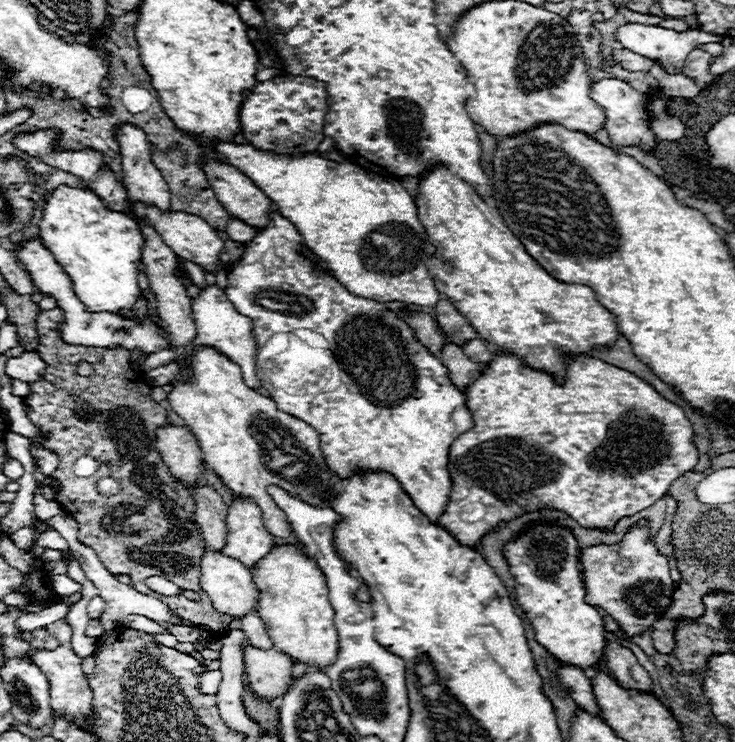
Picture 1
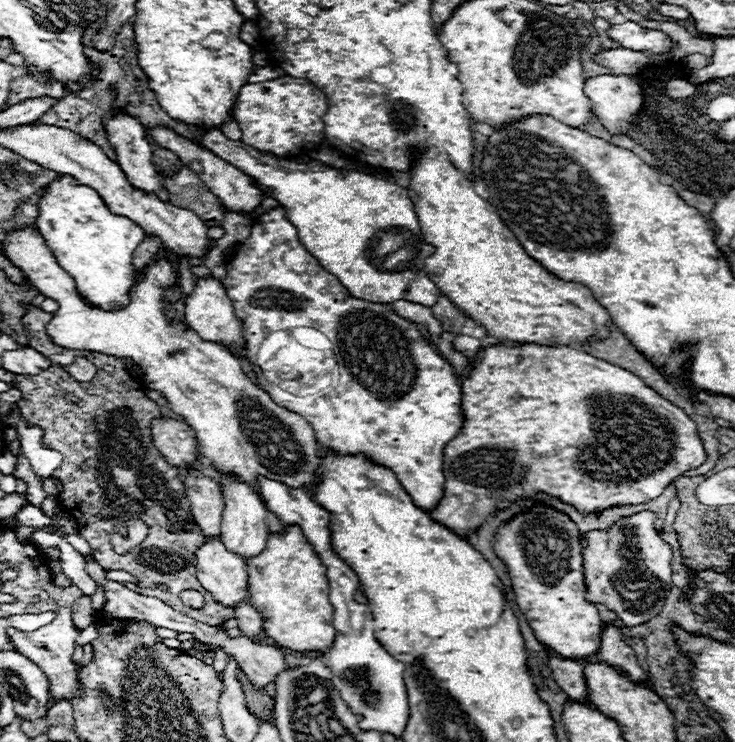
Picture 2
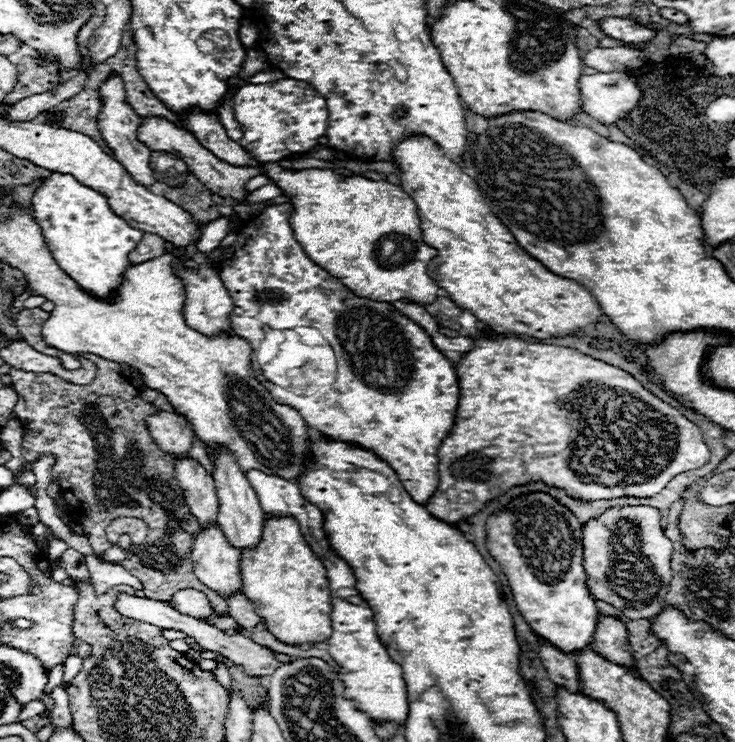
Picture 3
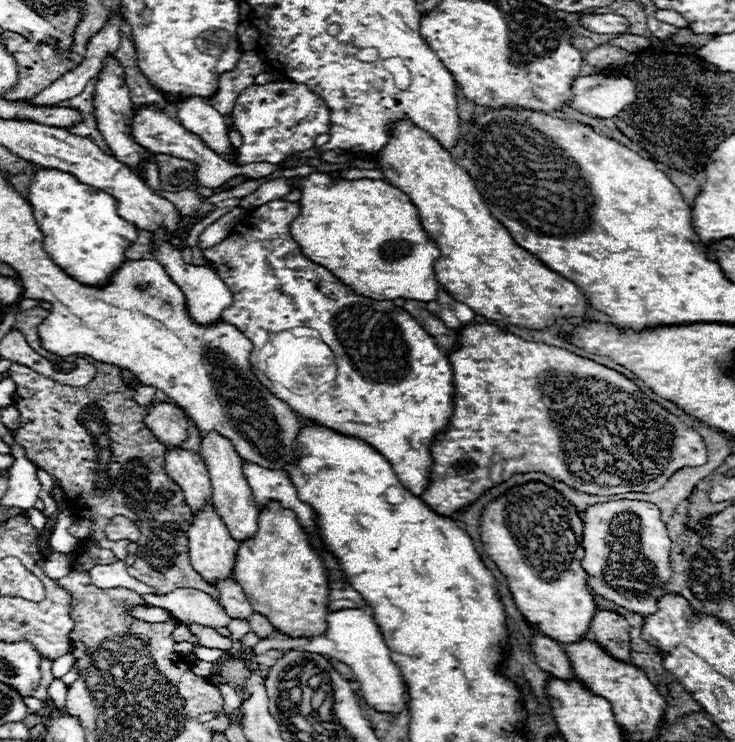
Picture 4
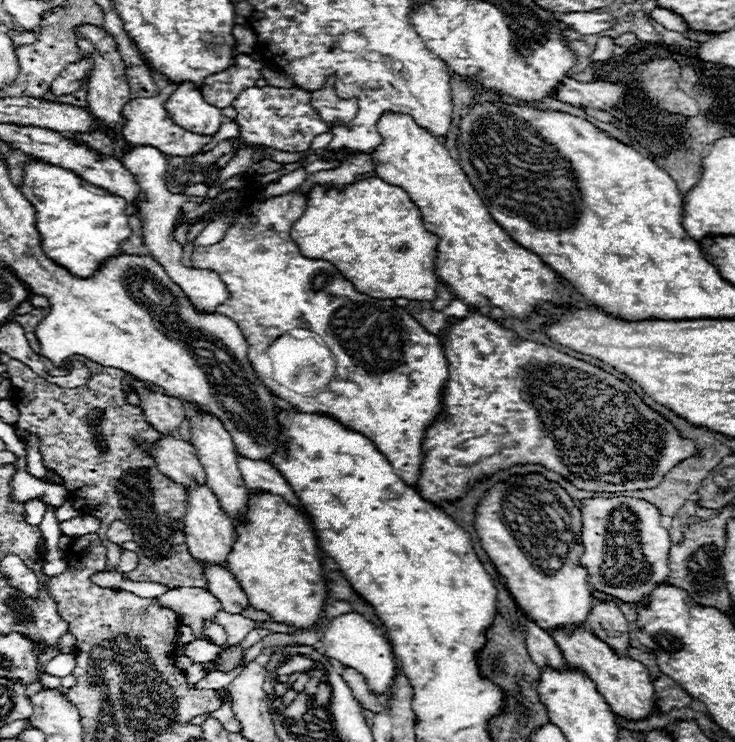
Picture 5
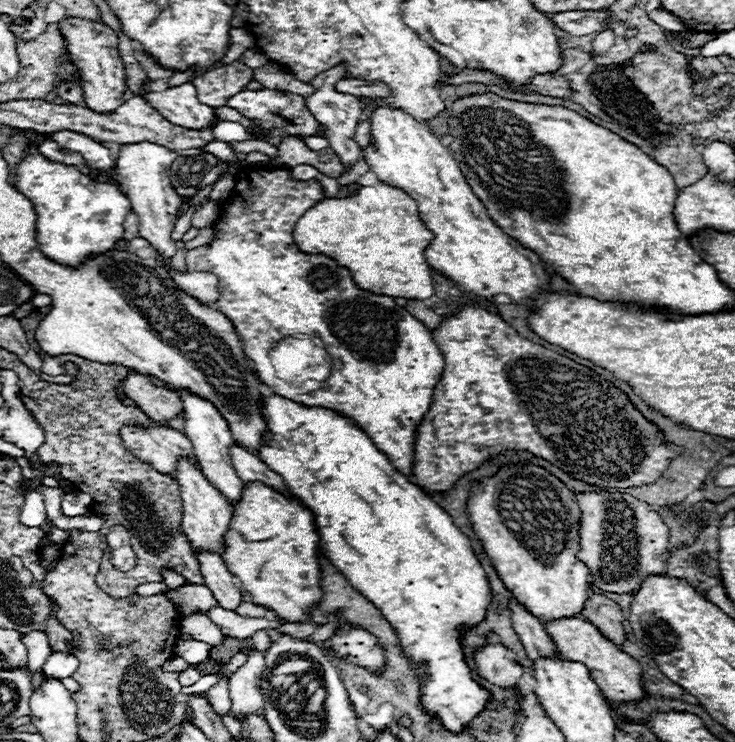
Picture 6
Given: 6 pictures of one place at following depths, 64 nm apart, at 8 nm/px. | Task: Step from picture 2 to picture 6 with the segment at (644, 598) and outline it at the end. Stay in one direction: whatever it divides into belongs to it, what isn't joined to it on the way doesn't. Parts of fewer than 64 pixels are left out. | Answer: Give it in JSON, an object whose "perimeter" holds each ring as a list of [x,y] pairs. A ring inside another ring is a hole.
{"perimeter":[[[620,492],[576,494],[576,504],[582,510],[582,552],[578,552],[578,558],[590,568],[590,582],[594,586],[616,594],[636,594],[648,576],[666,576],[666,564],[660,556],[668,552],[670,534],[650,504]]]}

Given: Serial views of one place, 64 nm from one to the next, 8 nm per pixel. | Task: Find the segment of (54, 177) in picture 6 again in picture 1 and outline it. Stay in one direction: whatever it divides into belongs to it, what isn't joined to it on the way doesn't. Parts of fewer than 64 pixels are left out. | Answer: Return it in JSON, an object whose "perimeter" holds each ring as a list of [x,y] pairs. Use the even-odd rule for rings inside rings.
{"perimeter":[[[62,184],[44,206],[40,240],[50,248],[54,260],[62,264],[62,270],[72,280],[76,296],[90,312],[132,312],[136,298],[142,294],[138,286],[138,264],[144,238],[130,216],[102,208],[100,198],[90,190]]]}

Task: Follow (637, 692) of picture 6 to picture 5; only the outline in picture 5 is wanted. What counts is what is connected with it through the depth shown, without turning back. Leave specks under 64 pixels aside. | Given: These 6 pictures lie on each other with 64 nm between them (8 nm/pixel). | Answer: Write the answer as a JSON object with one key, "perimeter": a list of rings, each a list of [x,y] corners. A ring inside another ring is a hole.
{"perimeter":[[[580,628],[574,634],[564,634],[564,632],[552,630],[550,636],[554,636],[554,640],[558,640],[558,648],[562,648],[562,654],[566,656],[568,666],[582,668],[582,672],[586,672],[586,676],[590,676],[594,680],[594,684],[598,684],[598,692],[602,692],[602,696],[606,698],[610,708],[614,708],[616,716],[622,716],[630,722],[638,722],[638,720],[648,718],[656,710],[656,692],[654,692],[654,686],[650,684],[648,670],[640,662],[636,662],[628,656],[622,658],[622,656],[614,654],[608,644],[604,644],[600,638],[596,638],[586,628]]]}

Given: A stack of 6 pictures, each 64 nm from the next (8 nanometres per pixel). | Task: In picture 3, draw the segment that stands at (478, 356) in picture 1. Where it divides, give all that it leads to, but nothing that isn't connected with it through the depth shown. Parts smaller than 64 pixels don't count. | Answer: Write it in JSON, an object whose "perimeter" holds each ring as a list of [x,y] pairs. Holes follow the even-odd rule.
{"perimeter":[[[442,336],[442,344],[438,344],[436,348],[440,352],[454,350],[458,354],[466,354],[466,352],[472,350],[472,346],[474,346],[474,340],[468,338],[468,336],[458,336],[458,338],[446,338],[446,336]]]}

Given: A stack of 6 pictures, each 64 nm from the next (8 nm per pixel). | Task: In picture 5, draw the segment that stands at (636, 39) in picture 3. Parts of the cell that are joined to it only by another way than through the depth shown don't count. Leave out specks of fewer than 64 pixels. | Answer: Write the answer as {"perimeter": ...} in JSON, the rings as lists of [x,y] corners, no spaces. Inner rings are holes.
{"perimeter":[[[570,12],[564,14],[562,22],[580,34],[600,34],[614,26],[614,16],[606,12]]]}

